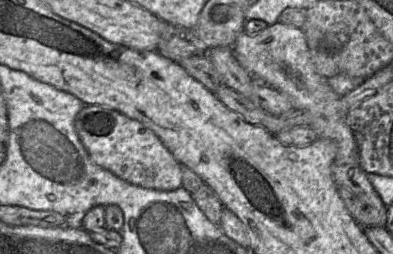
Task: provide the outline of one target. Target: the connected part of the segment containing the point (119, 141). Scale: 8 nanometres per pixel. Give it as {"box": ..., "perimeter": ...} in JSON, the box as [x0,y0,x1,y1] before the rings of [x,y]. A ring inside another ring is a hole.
{"box":[75,105,182,191],"perimeter":[[[85,105],[76,115],[75,129],[92,160],[119,178],[161,191],[182,186],[181,164],[160,138],[140,121],[106,106]]]}

